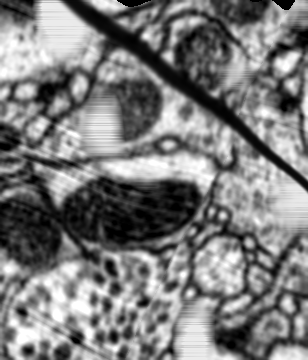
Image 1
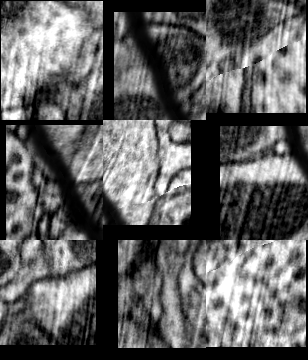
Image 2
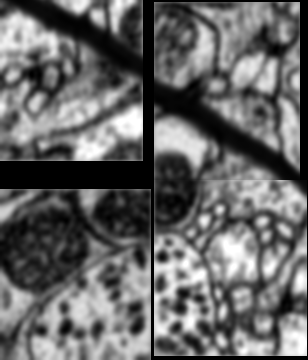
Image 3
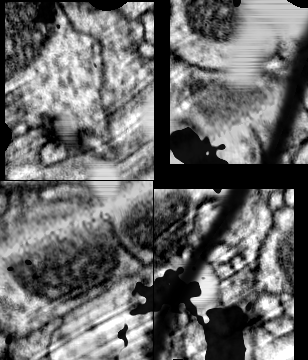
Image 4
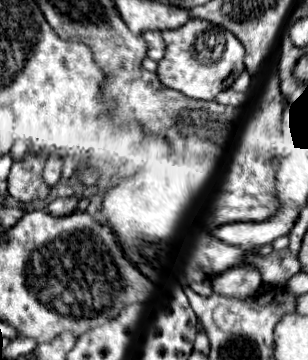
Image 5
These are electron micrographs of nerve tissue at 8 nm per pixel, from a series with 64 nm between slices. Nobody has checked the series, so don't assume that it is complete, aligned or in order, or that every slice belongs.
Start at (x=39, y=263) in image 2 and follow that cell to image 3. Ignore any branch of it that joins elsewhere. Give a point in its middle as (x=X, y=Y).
(x=37, y=103)

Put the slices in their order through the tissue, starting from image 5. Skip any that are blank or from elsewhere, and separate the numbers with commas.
5, 4, 3, 1, 2

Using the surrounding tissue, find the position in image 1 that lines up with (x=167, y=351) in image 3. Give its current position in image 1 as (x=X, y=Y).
(x=133, y=359)

